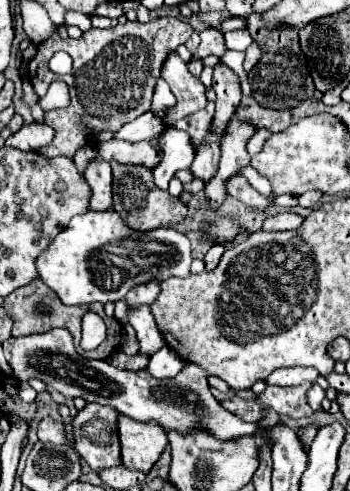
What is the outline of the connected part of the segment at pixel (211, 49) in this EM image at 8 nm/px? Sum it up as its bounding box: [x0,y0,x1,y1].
[192,27,226,59]

